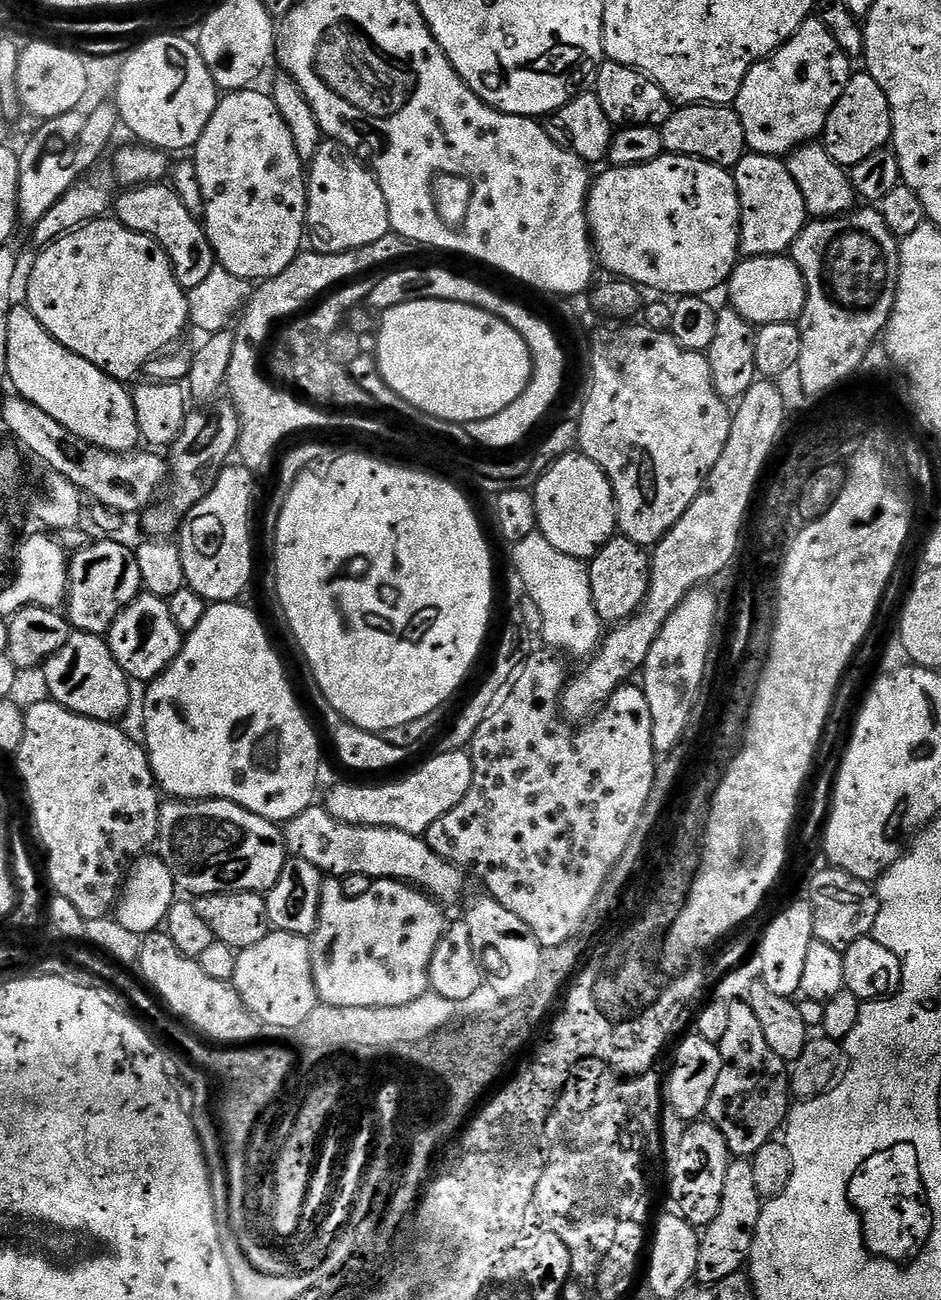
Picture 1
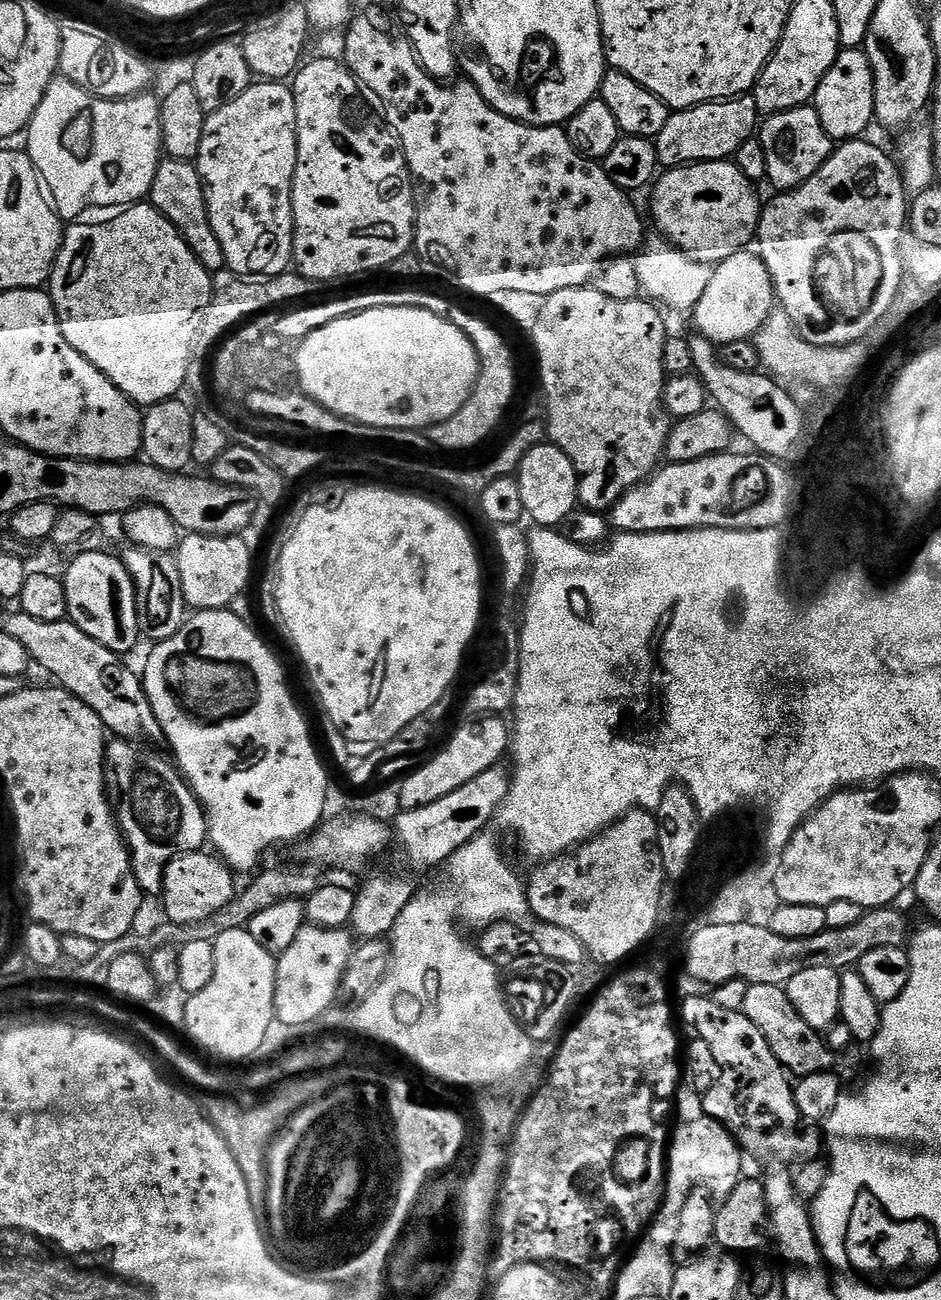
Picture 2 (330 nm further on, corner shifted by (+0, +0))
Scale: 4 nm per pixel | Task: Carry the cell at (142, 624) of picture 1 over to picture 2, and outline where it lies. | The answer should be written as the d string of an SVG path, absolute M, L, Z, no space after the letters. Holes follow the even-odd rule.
M84 550L73 555L76 557L69 562L68 569L62 572L62 579L66 586L68 619L73 624L77 624L83 632L90 634L90 638L94 638L94 642L106 646L106 650L117 654L125 654L124 652L130 651L136 643L141 643L142 640L140 623L138 622L138 606L136 605L136 587L132 581L132 576L128 572L128 567L125 566L119 555L111 556L108 552L88 551L92 550Z

